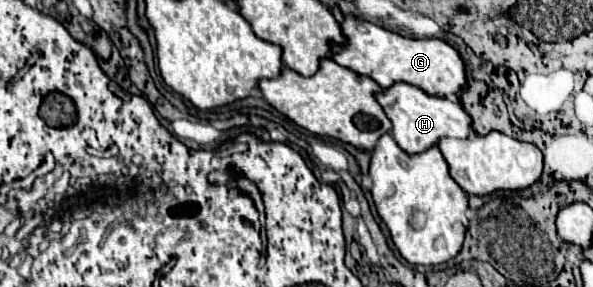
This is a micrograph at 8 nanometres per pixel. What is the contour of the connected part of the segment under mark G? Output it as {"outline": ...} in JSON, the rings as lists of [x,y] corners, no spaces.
{"outline":[[[345,16],[341,30],[347,38],[347,46],[335,46],[333,60],[339,66],[345,66],[361,76],[373,78],[381,88],[391,88],[397,82],[407,82],[421,88],[429,96],[441,98],[459,96],[467,88],[465,62],[455,48],[439,38],[407,38],[355,16]]]}

